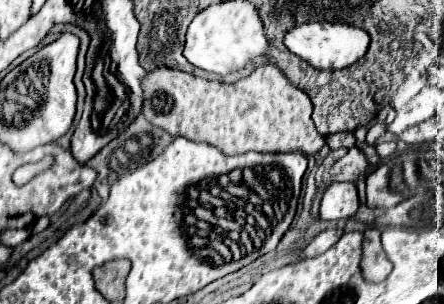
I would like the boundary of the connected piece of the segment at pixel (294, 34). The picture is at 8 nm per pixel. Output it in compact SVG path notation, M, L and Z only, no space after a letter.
M311 21L293 27L285 35L285 45L287 49L315 65L317 69L345 69L353 65L357 59L361 59L369 47L369 33L361 27L347 25L347 23L321 23L321 21Z

